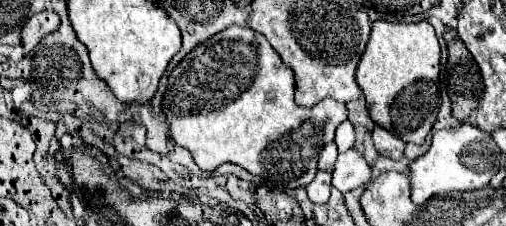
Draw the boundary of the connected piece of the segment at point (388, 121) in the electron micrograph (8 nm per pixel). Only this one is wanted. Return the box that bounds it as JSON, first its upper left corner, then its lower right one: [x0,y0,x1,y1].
[357,21,441,145]

